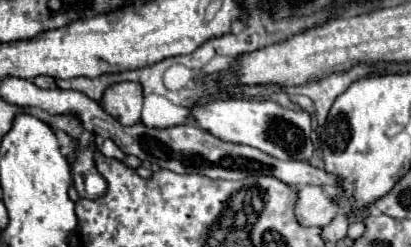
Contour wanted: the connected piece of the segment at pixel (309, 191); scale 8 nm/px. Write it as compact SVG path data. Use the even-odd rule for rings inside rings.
M303 186L297 188L299 200L297 200L297 220L303 226L327 226L337 210L339 210L339 198L327 194L321 186Z

